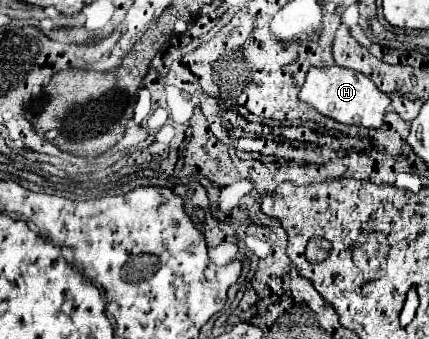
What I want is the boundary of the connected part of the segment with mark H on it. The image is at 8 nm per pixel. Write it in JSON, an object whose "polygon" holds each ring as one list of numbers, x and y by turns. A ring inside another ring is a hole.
{"polygon":[[336,64,330,68,310,68,298,98,310,104,322,116,328,116,340,124,354,124,362,128,380,128,386,108,390,106,390,98,380,92,368,76]]}

